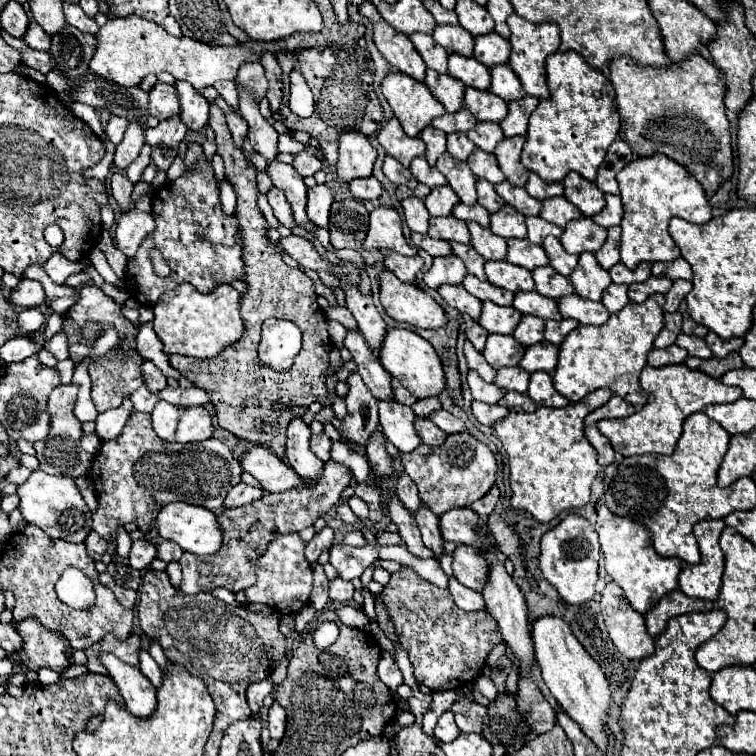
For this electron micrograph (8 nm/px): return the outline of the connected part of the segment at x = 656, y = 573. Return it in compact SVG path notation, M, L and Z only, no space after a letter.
M604 504L596 506L596 512L598 512L598 522L594 528L600 536L600 546L608 576L624 590L624 596L628 598L630 606L636 612L640 614L650 612L650 608L654 608L654 604L658 604L662 596L678 588L678 574L682 570L682 560L658 556L652 546L650 532L642 528L642 524L614 516Z

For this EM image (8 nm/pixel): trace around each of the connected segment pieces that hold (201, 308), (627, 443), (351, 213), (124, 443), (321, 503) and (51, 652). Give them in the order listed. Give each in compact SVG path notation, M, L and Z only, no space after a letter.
M180 284L160 296L154 306L154 330L164 342L166 354L184 354L194 358L218 356L226 346L242 336L240 294L230 284L218 284L212 292L202 294L192 284Z
M672 364L662 368L646 366L642 370L640 384L648 394L648 404L644 404L640 410L636 410L628 418L602 420L596 424L598 430L610 440L612 448L622 456L672 454L682 432L682 422L690 414L700 412L710 404L736 402L742 396L742 390L738 386L726 386L720 380L706 376L704 372L686 368L684 364Z
M346 198L332 204L330 210L330 244L336 250L358 250L368 266L382 262L380 250L366 250L364 238L368 232L368 210L354 198Z
M134 412L122 434L116 440L102 442L92 460L88 478L98 496L98 510L92 516L92 530L110 540L118 524L134 520L142 532L148 532L154 526L158 508L174 500L198 502L198 506L214 512L224 506L226 494L240 482L240 476L240 462L220 440L210 438L206 442L190 444L166 442L152 430L150 414Z
M326 462L324 464L324 472L318 480L314 482L302 482L298 488L290 488L282 494L264 494L260 500L254 500L246 506L240 506L240 508L224 508L222 514L218 514L218 526L222 528L222 548L218 552L214 552L214 556L194 556L194 554L188 554L184 552L182 558L178 560L180 566L182 566L182 584L176 588L178 594L198 594L198 592L210 592L214 588L228 588L230 592L238 592L238 590L244 590L248 586L254 584L256 576L254 576L254 568L256 568L256 562L258 558L266 552L268 544L272 540L276 540L278 536L284 536L284 534L292 534L292 532L302 532L306 526L314 524L314 520L318 516L324 516L338 500L340 500L340 494L342 490L350 484L350 470L338 462Z
M34 618L16 622L16 630L24 642L20 658L30 670L38 670L42 666L52 670L62 670L72 664L64 652L68 644L62 640L60 632L50 632Z

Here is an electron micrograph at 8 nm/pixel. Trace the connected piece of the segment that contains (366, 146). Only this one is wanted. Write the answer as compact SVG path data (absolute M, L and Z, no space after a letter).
M358 132L342 134L338 154L340 154L338 164L336 164L338 178L350 182L354 178L372 176L372 166L374 166L378 154L366 136L362 136Z

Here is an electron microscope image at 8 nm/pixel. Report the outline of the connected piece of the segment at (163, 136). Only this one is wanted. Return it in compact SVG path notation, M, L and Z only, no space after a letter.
M180 116L162 120L156 128L146 130L146 142L152 146L152 160L156 162L158 170L168 170L178 154L178 144L186 136L186 132L186 124L182 124Z

